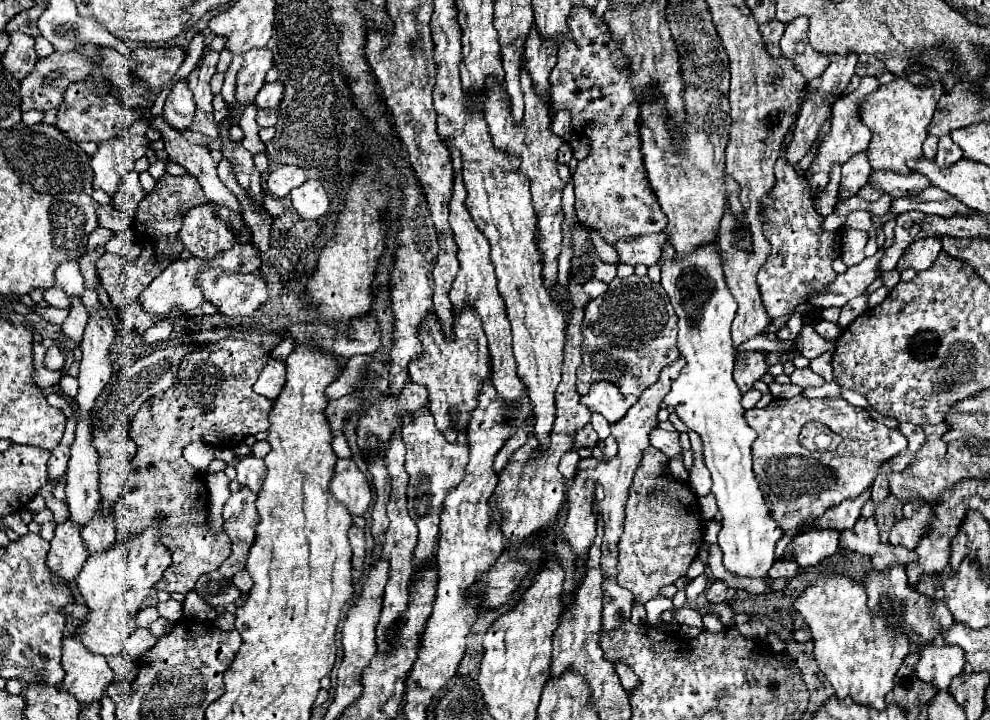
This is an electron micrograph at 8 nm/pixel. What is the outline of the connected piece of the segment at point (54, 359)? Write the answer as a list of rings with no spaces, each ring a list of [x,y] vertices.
[[[53,344],[53,346],[47,350],[43,364],[45,364],[45,368],[49,368],[49,370],[61,370],[61,368],[63,368],[63,364],[65,364],[65,354],[63,354],[63,350],[59,348],[59,344]]]

